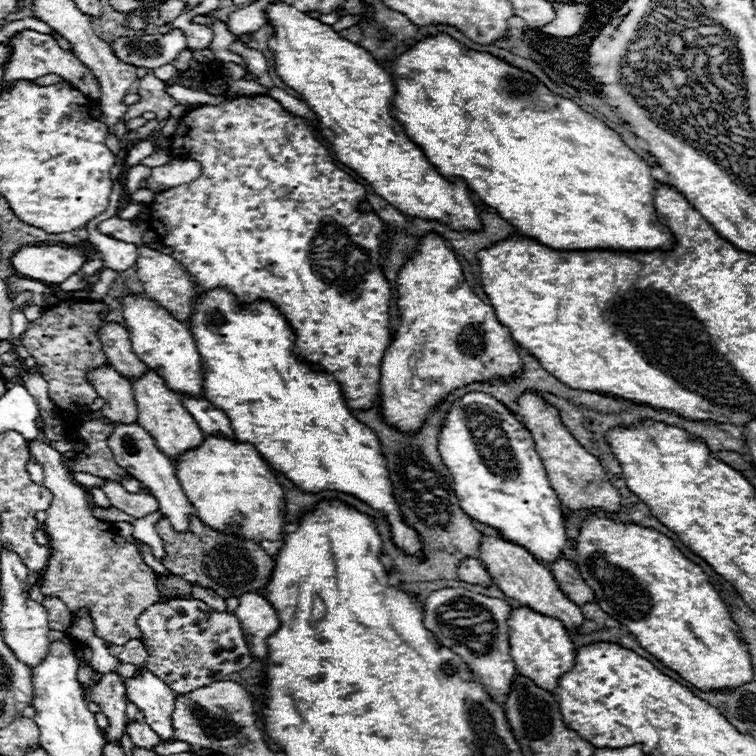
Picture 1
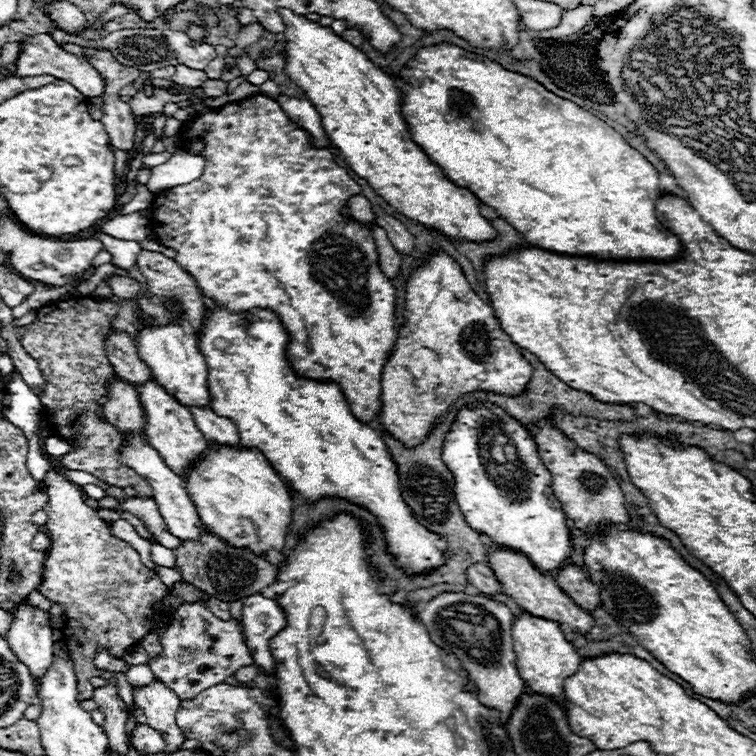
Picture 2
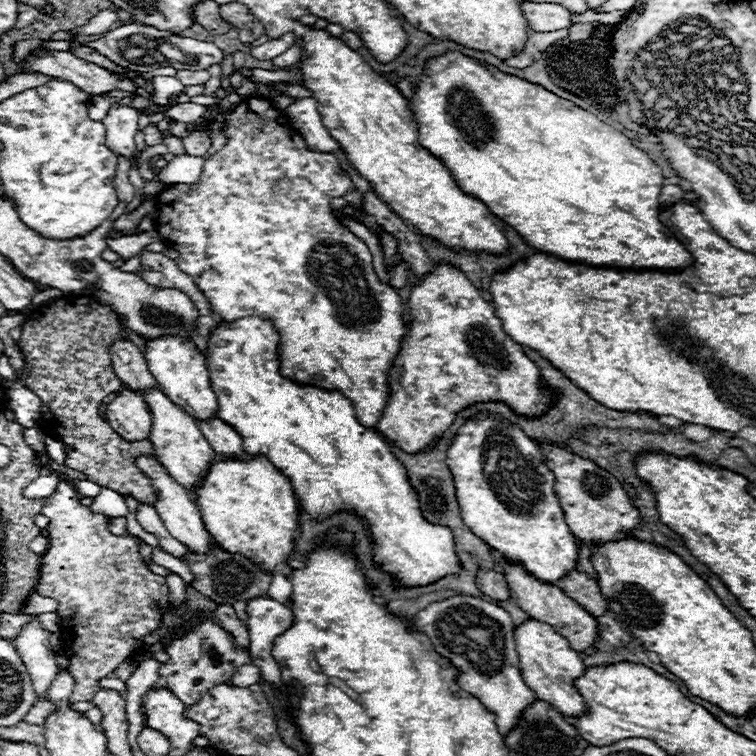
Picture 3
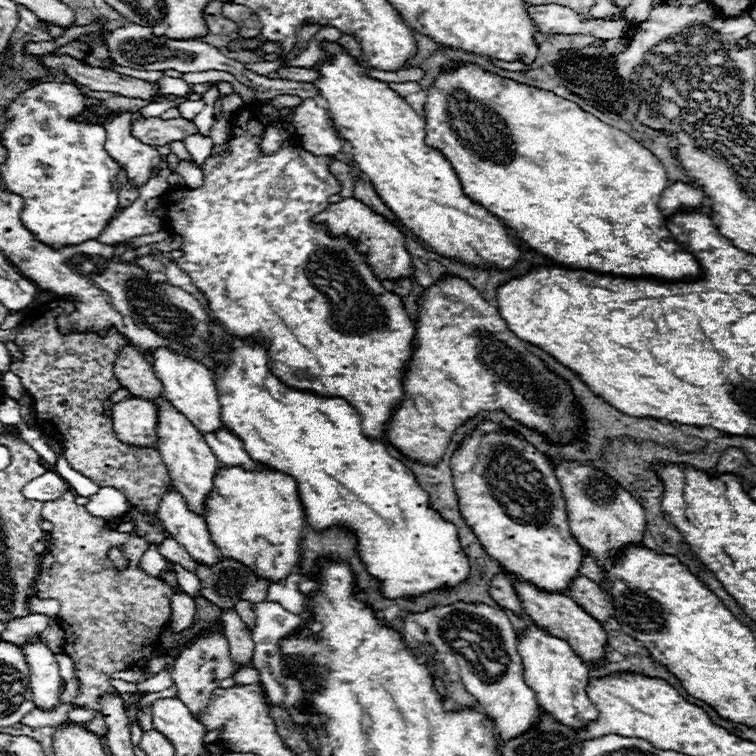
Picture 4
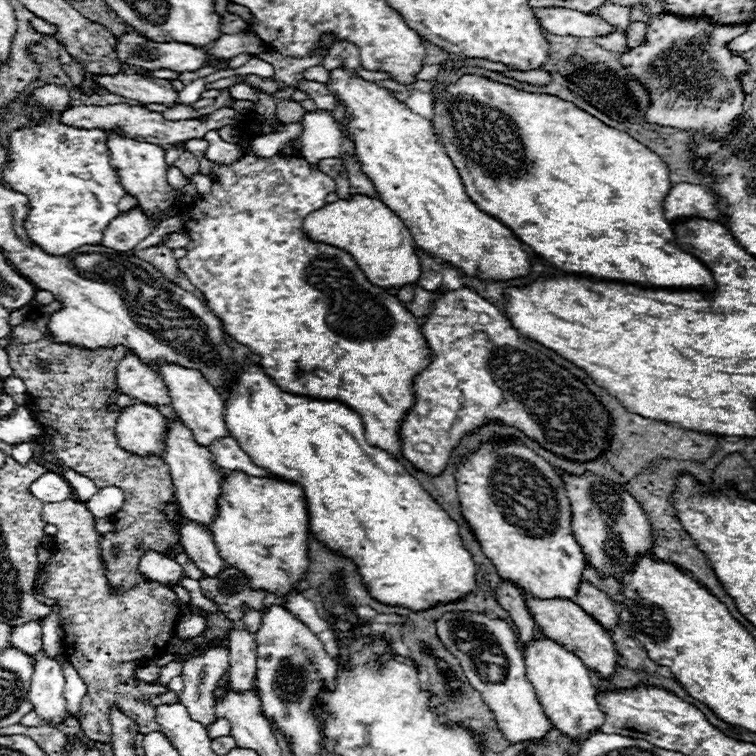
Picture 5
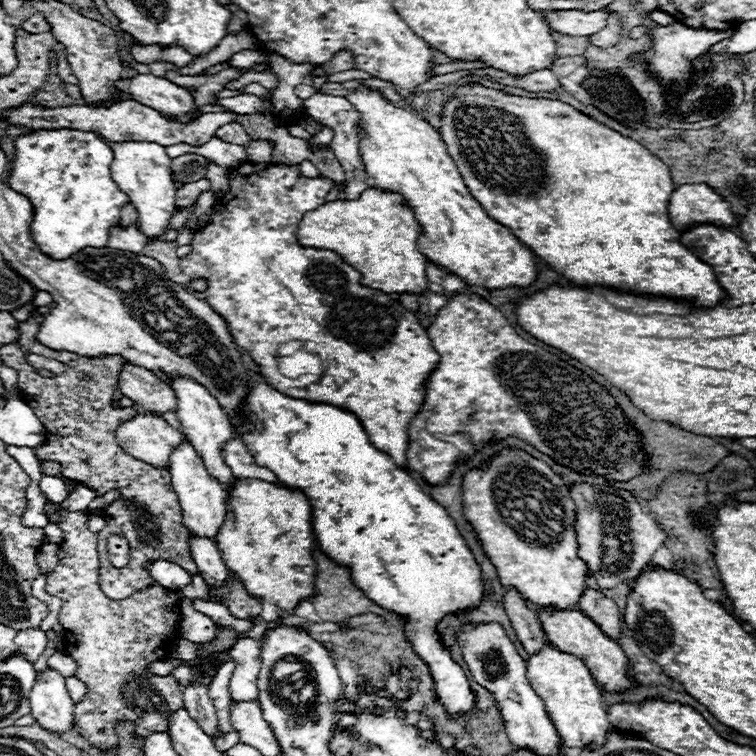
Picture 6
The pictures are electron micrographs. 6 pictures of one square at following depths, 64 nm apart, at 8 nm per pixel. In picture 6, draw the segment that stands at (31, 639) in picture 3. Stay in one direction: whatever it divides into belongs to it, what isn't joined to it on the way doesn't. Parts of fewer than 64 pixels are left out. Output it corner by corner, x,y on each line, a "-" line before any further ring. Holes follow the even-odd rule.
46,670
36,678
30,692
30,708
36,724
48,732
64,734
74,728
74,702
64,678
54,670

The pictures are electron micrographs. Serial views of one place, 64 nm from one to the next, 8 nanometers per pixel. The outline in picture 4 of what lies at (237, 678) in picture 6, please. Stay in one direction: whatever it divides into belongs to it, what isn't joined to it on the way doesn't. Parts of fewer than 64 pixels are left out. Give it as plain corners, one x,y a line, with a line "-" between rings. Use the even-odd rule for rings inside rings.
224,610
222,622
224,622
222,632
230,644
230,654
234,654
234,662
238,664
238,668
252,666
252,656
254,656
252,632
240,620
236,610

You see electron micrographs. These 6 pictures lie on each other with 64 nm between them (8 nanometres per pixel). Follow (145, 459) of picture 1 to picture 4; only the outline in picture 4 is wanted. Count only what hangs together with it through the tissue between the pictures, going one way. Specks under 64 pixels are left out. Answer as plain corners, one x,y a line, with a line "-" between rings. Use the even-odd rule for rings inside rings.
170,488
168,494
162,498
158,506
158,518
162,520
164,528
172,534
186,552
198,564
216,564
218,562
218,548
210,538
208,526
202,516
188,510
184,498
178,494
176,488

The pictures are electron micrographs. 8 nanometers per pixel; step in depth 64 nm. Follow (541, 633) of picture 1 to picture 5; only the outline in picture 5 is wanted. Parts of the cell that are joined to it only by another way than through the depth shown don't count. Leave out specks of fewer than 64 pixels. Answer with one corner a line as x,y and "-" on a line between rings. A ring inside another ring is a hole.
538,638
534,644
528,644
524,648
524,660
526,678
534,686
536,696
544,706
544,712
550,722
560,732
566,732
566,736
570,738
596,734
598,728
604,724
604,712
598,706
598,688
594,686
590,670
584,666
584,662
576,654
568,652
566,648
548,638

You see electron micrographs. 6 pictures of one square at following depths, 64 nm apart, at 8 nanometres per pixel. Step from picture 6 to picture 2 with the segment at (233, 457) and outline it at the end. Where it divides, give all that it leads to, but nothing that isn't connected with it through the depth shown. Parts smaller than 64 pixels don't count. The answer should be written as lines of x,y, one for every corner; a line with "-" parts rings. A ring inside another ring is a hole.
190,408
190,412
192,412
194,422
198,424
200,432
206,436
206,440
210,444
238,448
240,438
238,438
238,432
236,432
236,426
232,424
232,420
218,416
210,408

